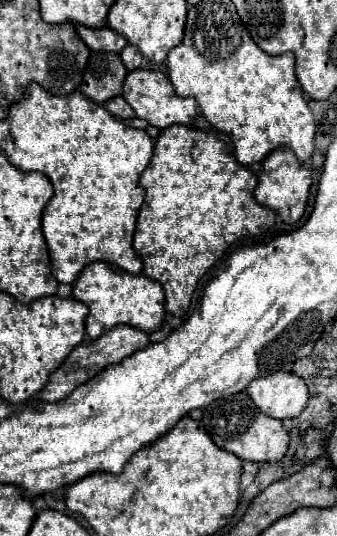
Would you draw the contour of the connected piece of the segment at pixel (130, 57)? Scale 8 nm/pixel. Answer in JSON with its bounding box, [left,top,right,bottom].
[120,45,142,71]

